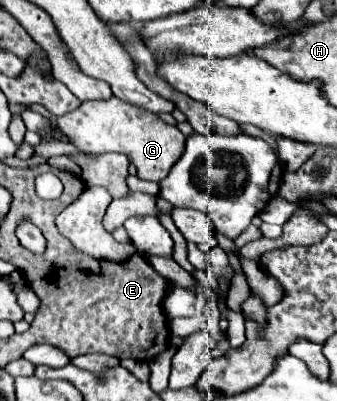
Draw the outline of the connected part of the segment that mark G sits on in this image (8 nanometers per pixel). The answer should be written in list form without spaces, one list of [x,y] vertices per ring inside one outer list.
[[[117,97],[105,101],[87,101],[81,103],[75,111],[57,119],[57,125],[65,135],[69,135],[71,143],[89,153],[123,153],[137,167],[139,179],[161,181],[167,177],[171,167],[179,161],[185,147],[185,135],[175,127],[165,123],[155,113],[147,113],[135,105],[123,103]]]

